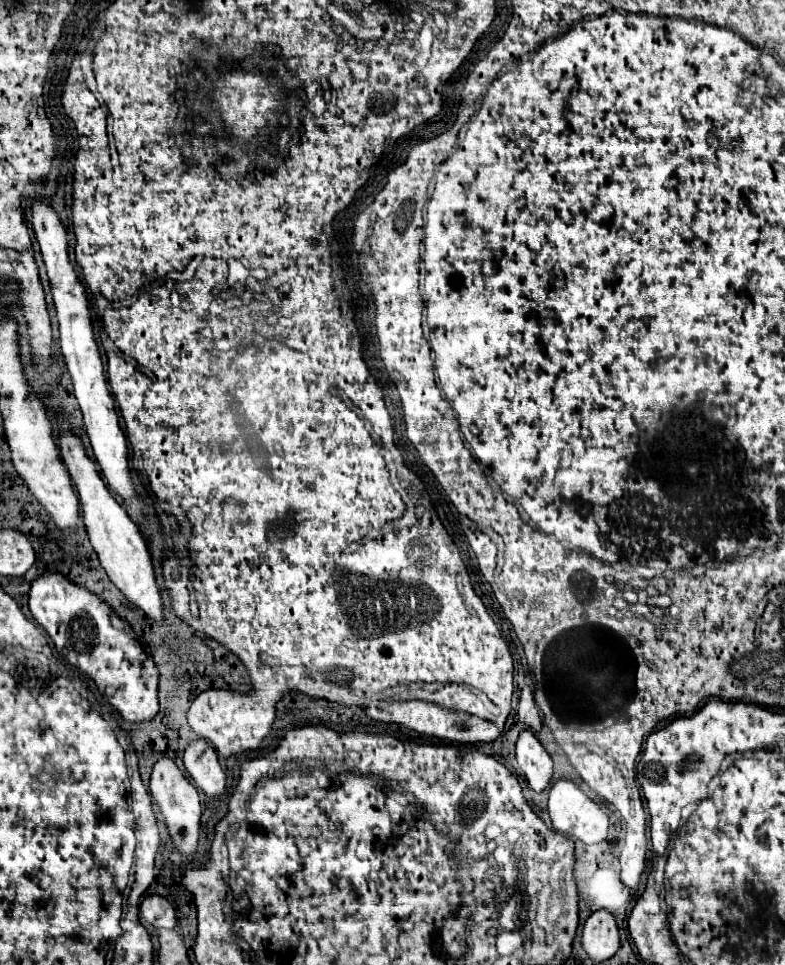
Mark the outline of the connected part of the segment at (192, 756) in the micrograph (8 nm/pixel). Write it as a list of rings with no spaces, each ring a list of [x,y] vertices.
[[[195,739],[185,747],[183,763],[193,783],[209,797],[225,793],[225,771],[219,765],[217,751],[205,739]]]

